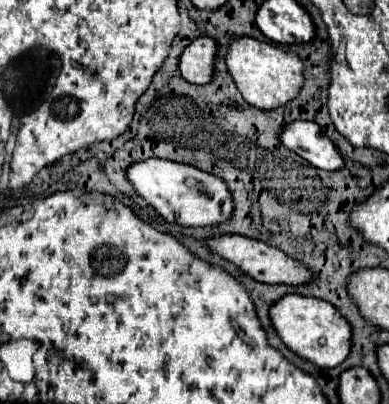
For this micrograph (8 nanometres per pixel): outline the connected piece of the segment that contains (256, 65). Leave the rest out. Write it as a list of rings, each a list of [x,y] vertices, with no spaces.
[[[236,38],[228,50],[226,64],[242,98],[258,110],[282,108],[302,90],[304,64],[300,56],[294,52],[284,52],[276,44],[258,42],[254,38]]]

